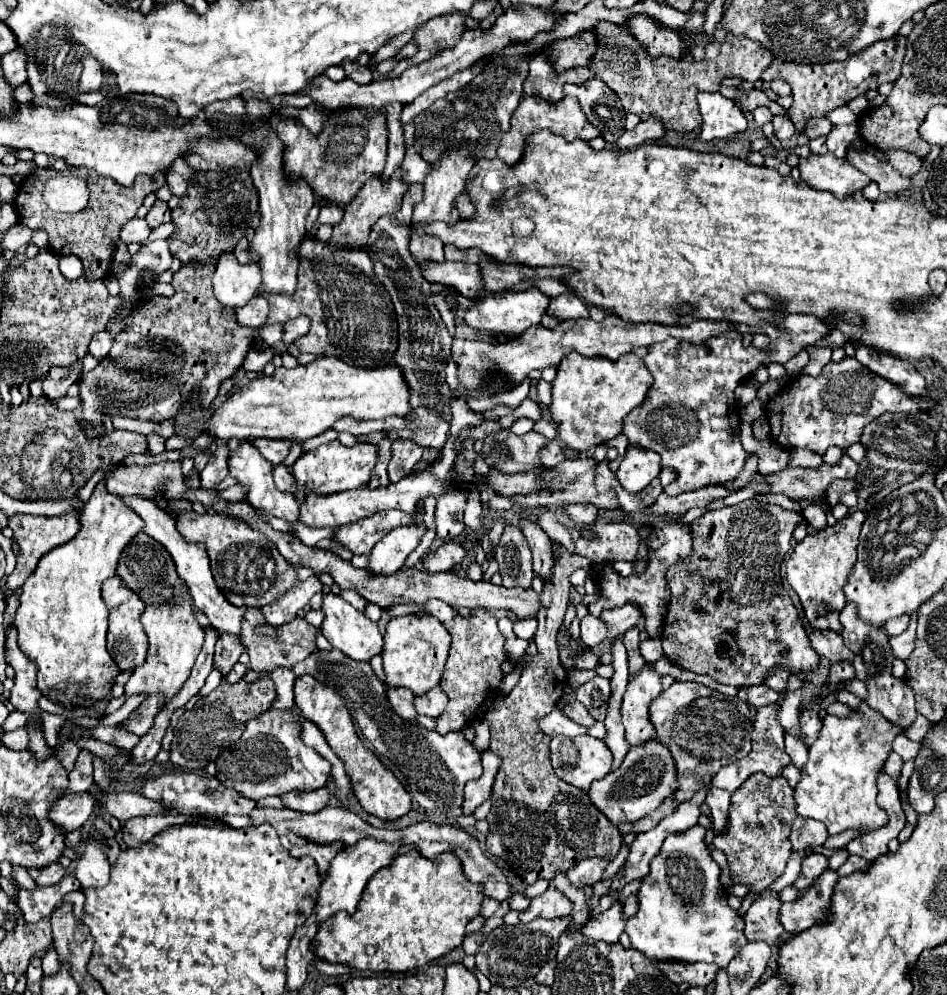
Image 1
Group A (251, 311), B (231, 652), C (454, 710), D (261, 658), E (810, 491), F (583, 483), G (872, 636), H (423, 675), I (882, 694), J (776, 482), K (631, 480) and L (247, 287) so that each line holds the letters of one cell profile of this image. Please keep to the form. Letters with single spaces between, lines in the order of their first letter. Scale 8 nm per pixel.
A
B
C
D
E J
F
G I
H
K
L

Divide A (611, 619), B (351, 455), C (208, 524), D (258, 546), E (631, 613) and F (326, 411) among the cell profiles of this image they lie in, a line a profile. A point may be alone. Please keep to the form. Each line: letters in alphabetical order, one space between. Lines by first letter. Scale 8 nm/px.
A E
B
C D
F

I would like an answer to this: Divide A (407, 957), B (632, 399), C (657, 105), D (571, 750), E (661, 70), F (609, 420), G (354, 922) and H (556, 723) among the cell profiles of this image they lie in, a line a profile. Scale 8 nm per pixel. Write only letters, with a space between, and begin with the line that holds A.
A G
B F
C E
D
H

